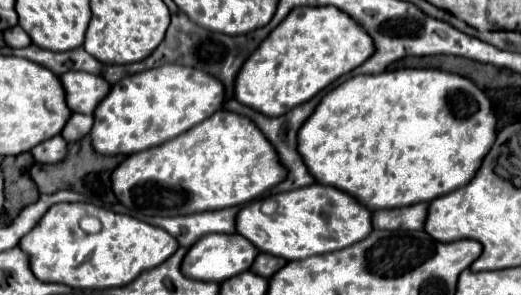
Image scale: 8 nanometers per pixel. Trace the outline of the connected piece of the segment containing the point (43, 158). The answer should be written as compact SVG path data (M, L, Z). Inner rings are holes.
M57 134L49 140L45 140L43 144L37 144L33 150L31 150L35 162L39 164L55 164L59 160L65 158L67 154L67 142Z

